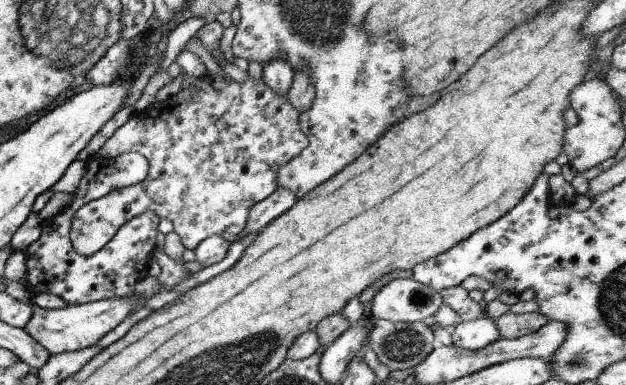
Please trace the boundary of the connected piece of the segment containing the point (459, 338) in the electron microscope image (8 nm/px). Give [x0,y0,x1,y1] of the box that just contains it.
[449,314,500,351]

